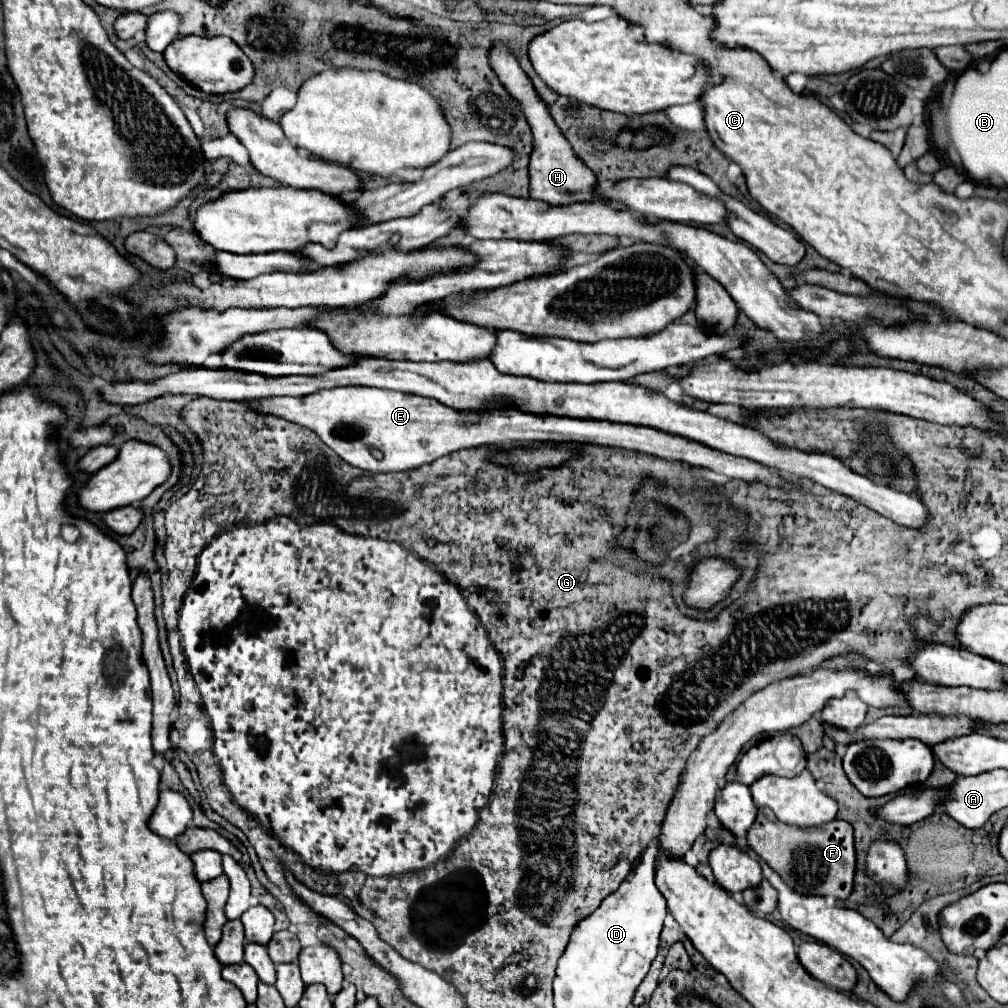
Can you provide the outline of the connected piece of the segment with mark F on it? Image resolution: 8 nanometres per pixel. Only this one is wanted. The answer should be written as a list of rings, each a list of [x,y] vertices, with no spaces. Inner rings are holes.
[[[763,807],[747,831],[747,845],[801,895],[831,895],[835,899],[847,899],[853,891],[855,847],[853,827],[847,821],[835,819],[819,827],[791,827],[781,823],[771,809]]]

